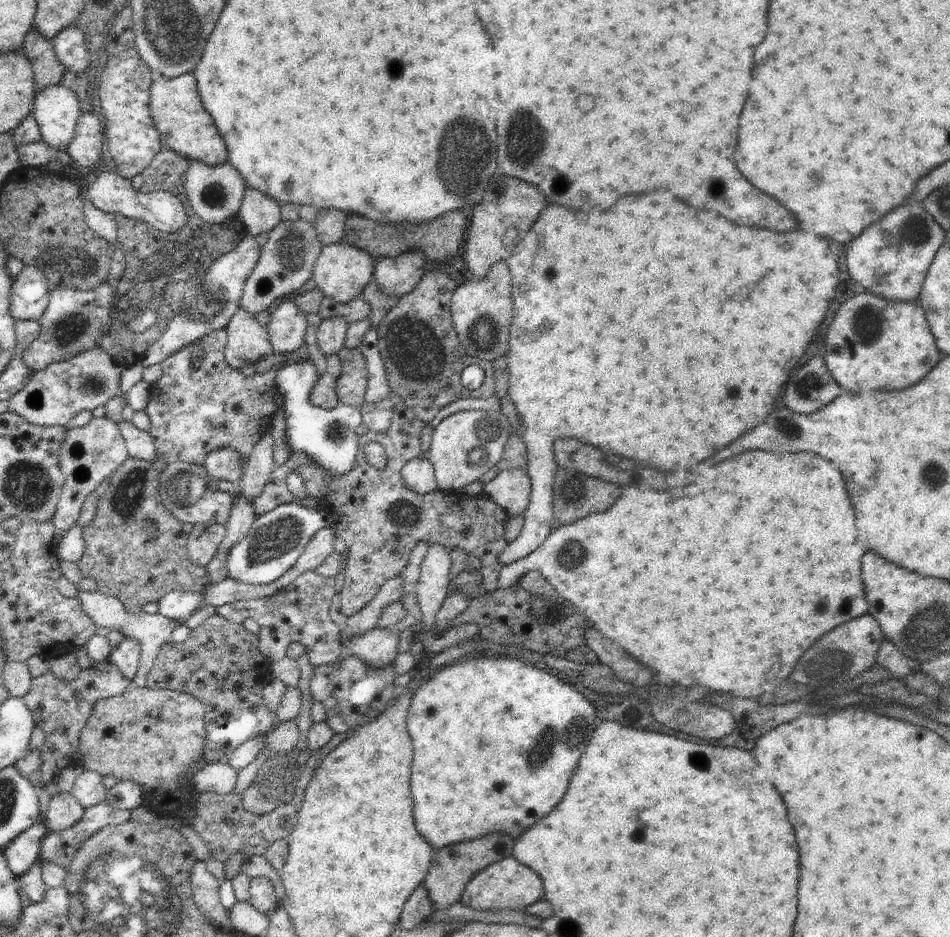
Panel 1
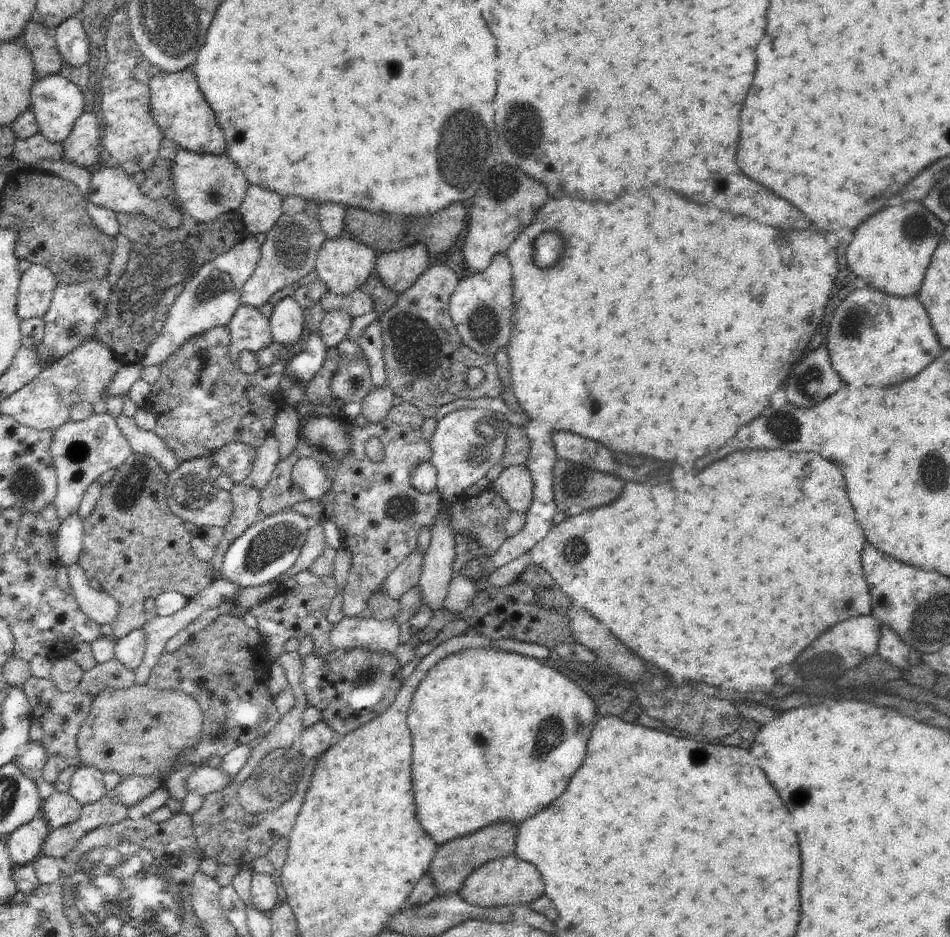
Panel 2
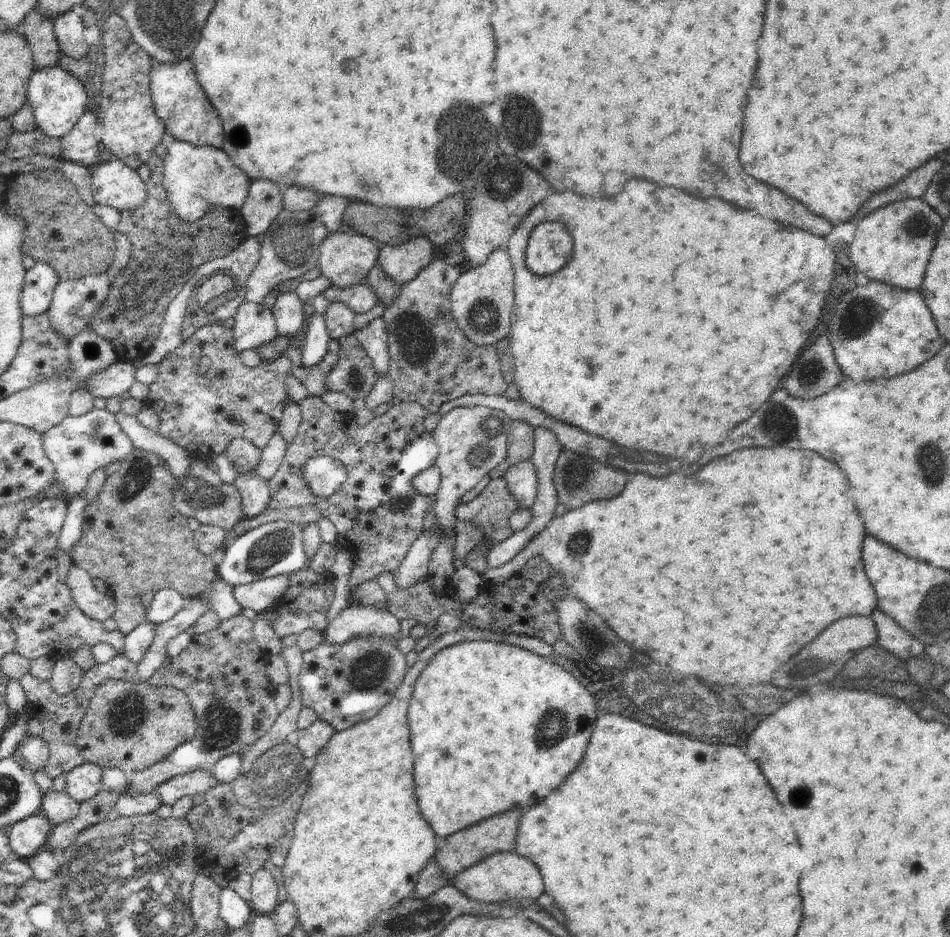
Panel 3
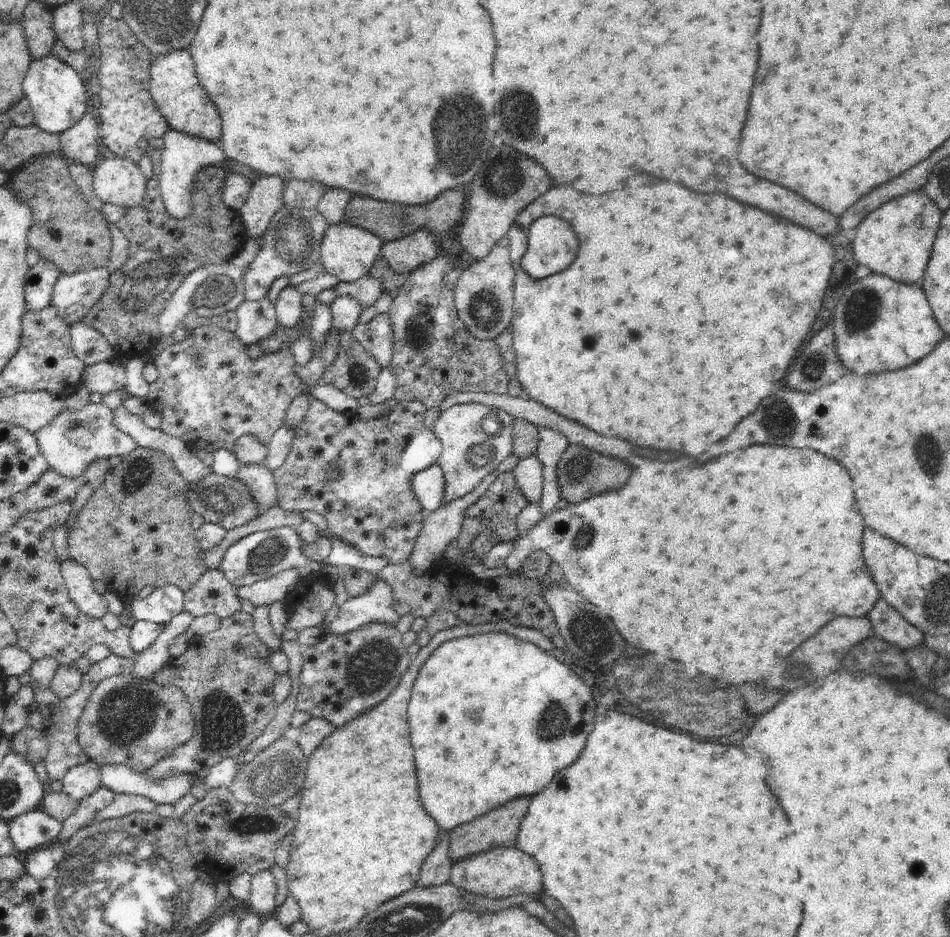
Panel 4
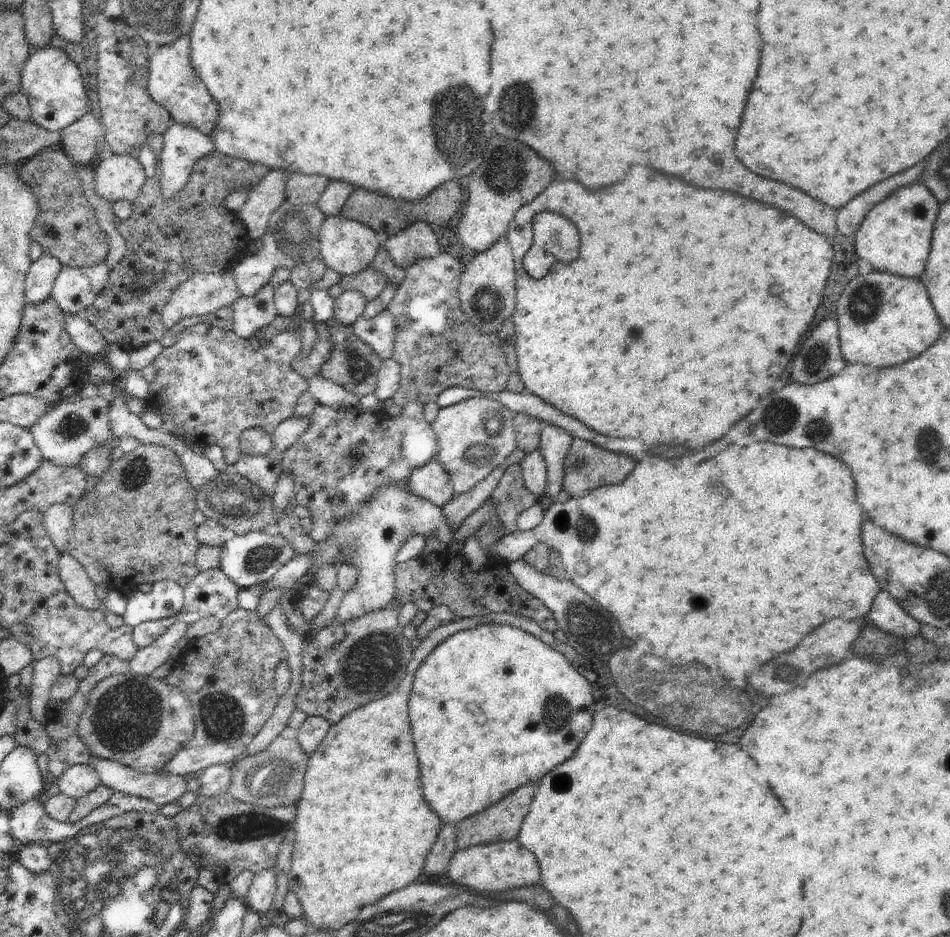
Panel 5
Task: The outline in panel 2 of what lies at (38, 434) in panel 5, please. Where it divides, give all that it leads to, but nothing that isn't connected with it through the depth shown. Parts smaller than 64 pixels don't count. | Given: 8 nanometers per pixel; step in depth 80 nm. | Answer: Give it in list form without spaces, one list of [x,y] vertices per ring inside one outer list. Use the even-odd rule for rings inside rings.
[[[108,412],[104,414],[93,413],[92,416],[84,421],[68,420],[68,422],[60,425],[53,434],[51,455],[57,470],[57,495],[54,504],[61,524],[69,516],[79,512],[83,496],[86,494],[88,487],[94,481],[98,481],[98,478],[104,472],[108,472],[112,468],[117,469],[121,464],[124,464],[124,461],[132,453],[131,444],[117,425],[117,419]]]

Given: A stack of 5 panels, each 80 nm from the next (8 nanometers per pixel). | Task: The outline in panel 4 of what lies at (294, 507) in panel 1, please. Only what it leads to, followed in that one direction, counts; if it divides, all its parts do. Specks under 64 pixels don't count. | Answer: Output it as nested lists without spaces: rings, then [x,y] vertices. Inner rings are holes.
[[[293,526],[259,531],[238,540],[226,550],[219,570],[224,572],[226,579],[238,589],[266,580],[288,568],[298,568],[300,579],[306,579],[312,574],[320,573],[324,564],[312,562],[302,550],[303,540]]]

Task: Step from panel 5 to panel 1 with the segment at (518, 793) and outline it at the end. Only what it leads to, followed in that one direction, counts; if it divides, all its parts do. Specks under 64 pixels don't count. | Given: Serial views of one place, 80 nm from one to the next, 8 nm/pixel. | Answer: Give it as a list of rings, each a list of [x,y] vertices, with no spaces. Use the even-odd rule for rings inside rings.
[[[494,833],[467,843],[448,845],[434,853],[430,870],[423,880],[424,888],[428,891],[433,910],[447,911],[453,904],[461,899],[465,886],[474,875],[482,872],[491,864],[501,861],[513,854],[515,840],[508,835]]]

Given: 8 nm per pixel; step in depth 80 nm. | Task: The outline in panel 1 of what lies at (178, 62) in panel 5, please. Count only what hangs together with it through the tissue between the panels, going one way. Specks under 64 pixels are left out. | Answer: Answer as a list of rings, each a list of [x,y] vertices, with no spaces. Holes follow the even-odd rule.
[[[194,72],[173,79],[155,75],[150,94],[151,115],[162,148],[174,150],[186,159],[194,159],[211,167],[223,165],[227,161],[229,156],[224,139],[212,116],[202,106]]]

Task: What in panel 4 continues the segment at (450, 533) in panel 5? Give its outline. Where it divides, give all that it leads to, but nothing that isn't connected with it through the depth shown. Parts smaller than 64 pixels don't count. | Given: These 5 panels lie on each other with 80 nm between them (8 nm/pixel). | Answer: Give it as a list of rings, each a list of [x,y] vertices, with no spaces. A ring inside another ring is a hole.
[[[288,568],[266,580],[238,589],[239,601],[248,600],[252,606],[273,606],[283,601],[300,580],[298,568]],[[376,575],[376,582],[362,596],[349,597],[339,609],[336,619],[325,630],[327,634],[350,634],[372,622],[389,623],[396,626],[399,617],[392,608],[392,588]]]

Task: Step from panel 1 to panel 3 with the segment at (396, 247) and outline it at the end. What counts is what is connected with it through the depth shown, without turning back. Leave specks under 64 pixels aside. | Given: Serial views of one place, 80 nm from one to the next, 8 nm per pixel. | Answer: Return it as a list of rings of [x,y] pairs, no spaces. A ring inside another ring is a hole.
[[[463,194],[449,196],[435,207],[425,211],[420,209],[390,209],[354,201],[344,211],[343,227],[391,247],[397,247],[409,240],[414,240],[416,237],[427,237],[434,248],[440,248],[446,243],[458,242],[467,217],[468,207],[464,203]]]

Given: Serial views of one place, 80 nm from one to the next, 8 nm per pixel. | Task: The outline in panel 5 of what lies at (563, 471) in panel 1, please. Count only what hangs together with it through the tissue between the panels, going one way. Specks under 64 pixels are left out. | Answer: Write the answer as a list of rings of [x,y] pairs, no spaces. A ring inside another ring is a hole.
[[[575,438],[568,449],[568,454],[564,457],[565,475],[562,488],[572,498],[579,499],[586,496],[591,490],[598,487],[619,485],[624,482],[628,472],[634,468],[634,460],[628,455],[621,455],[600,448],[584,439]]]

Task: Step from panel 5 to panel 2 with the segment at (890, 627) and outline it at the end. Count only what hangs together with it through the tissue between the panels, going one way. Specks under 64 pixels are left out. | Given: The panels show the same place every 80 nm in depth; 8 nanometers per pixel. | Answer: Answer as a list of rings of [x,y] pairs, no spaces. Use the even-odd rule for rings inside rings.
[[[881,625],[881,637],[877,648],[878,654],[891,663],[892,666],[899,668],[903,673],[909,668],[918,666],[921,663],[919,651],[914,651],[887,626]]]

